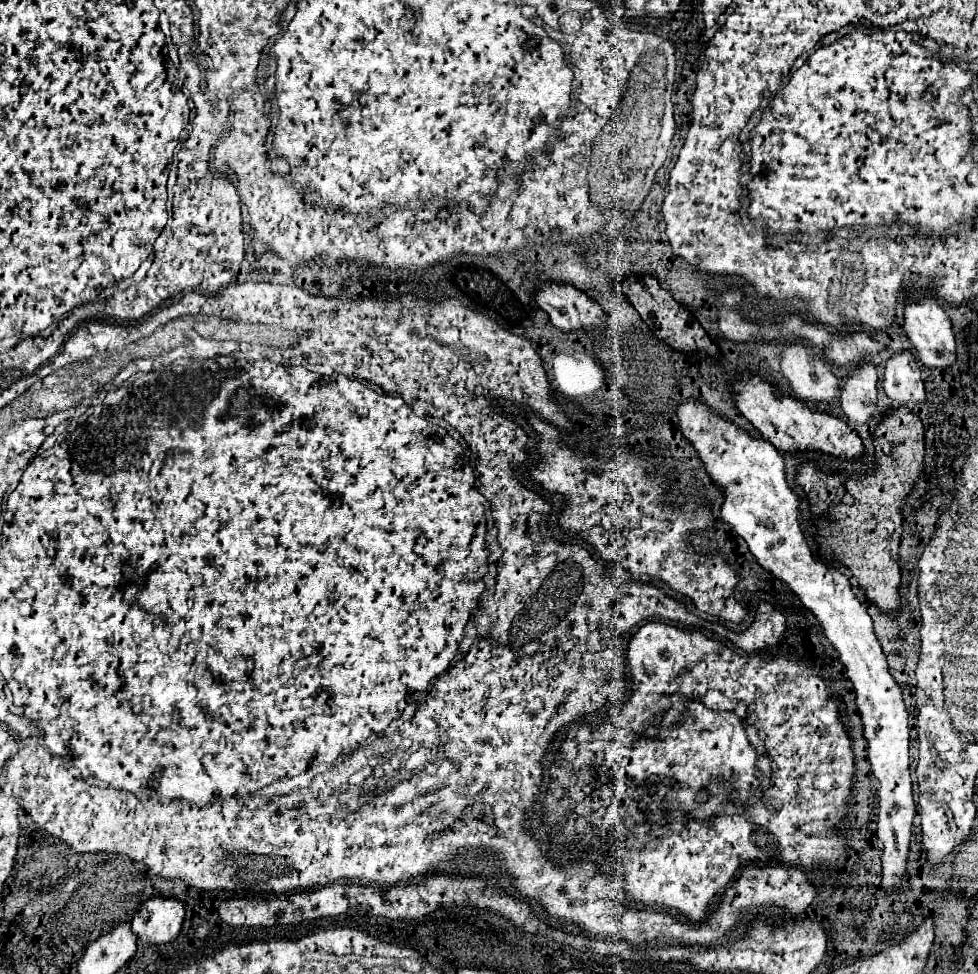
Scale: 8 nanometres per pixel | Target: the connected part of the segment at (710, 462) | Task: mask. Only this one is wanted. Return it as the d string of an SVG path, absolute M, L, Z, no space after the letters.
M685 401L679 409L679 425L683 435L693 443L707 473L723 491L721 519L743 537L749 551L759 565L785 581L801 603L817 617L825 637L839 653L839 661L847 669L857 693L857 707L863 721L863 735L867 739L869 763L875 779L879 781L879 819L877 839L883 843L883 879L885 893L895 893L905 879L909 843L913 835L913 817L917 815L911 777L909 777L909 727L903 693L897 681L891 677L883 649L873 633L873 621L855 597L849 579L827 567L813 557L813 551L805 539L799 511L799 495L789 487L785 479L783 455L767 441L751 437L747 431L719 419L707 405L697 401Z

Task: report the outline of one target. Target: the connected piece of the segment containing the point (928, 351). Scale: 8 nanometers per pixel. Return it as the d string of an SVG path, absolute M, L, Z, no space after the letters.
M925 299L921 303L907 303L905 305L905 323L903 329L909 337L909 343L917 355L917 359L929 369L949 369L957 363L955 353L955 337L951 331L951 321L941 309L935 299Z

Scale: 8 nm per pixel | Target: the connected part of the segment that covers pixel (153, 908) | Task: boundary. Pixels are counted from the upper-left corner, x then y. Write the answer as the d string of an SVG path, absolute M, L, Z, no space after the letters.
M153 897L131 919L131 931L143 945L173 943L183 925L185 909L177 899Z

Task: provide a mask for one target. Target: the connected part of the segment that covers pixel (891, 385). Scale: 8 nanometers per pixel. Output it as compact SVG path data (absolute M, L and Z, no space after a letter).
M901 351L887 361L883 389L895 407L921 407L927 401L921 367L909 351Z

